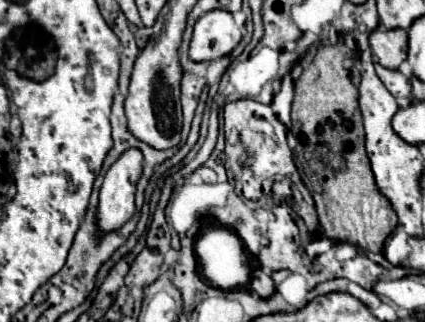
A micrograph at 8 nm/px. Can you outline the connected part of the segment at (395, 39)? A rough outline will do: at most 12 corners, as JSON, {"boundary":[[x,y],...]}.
{"boundary":[[375,30],[377,62],[397,70],[407,58],[405,30]]}

